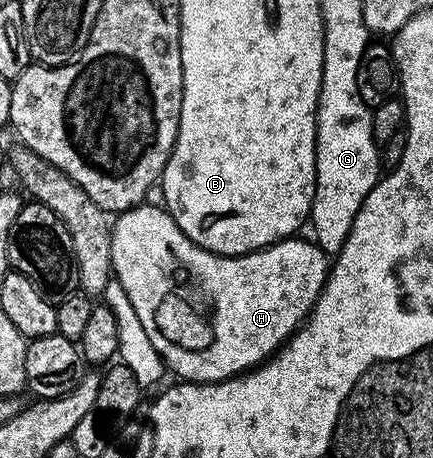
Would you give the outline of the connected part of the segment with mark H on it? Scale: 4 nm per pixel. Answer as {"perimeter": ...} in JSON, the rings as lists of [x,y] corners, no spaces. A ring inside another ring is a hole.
{"perimeter":[[[147,206],[130,207],[128,211],[122,212],[114,220],[111,229],[111,269],[114,278],[119,279],[125,293],[128,294],[129,304],[133,305],[133,309],[136,310],[137,318],[141,321],[141,326],[145,329],[145,334],[149,337],[156,353],[166,364],[166,370],[171,373],[176,371],[180,380],[189,383],[219,383],[222,379],[231,379],[235,375],[250,372],[259,364],[267,362],[303,326],[307,316],[311,314],[311,310],[315,307],[317,297],[327,280],[329,257],[326,253],[323,252],[318,243],[310,238],[307,238],[307,240],[292,237],[281,239],[278,243],[271,244],[270,247],[262,247],[260,251],[250,251],[248,255],[215,255],[212,251],[206,251],[204,247],[195,244],[180,229],[173,216],[162,206]]]}

